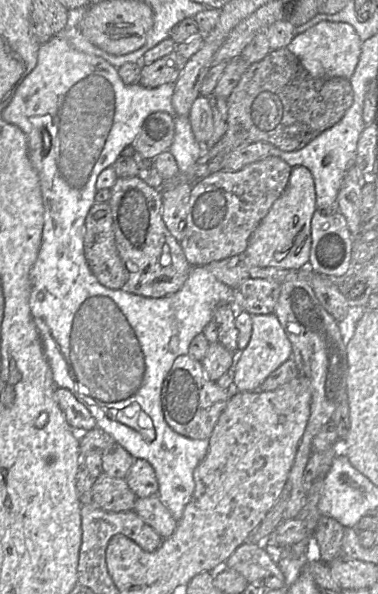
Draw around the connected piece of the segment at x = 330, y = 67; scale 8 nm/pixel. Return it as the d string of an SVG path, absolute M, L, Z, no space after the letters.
M322 21L294 36L286 48L298 58L300 64L313 78L350 79L359 61L361 46L362 41L352 25L344 22Z

